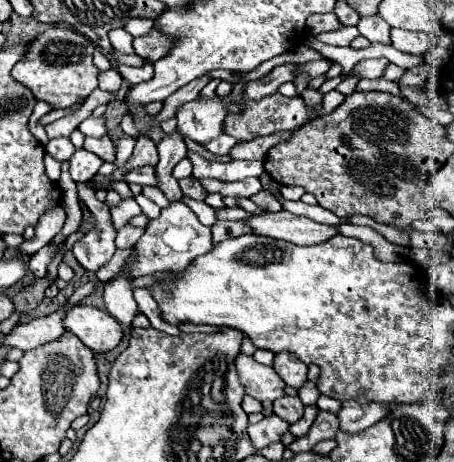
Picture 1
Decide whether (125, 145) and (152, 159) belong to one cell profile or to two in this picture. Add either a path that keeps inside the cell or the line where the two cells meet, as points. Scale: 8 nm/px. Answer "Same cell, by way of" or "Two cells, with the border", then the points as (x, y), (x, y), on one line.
Two cells, with the border (119, 168), (124, 166), (127, 163), (127, 161), (129, 161), (129, 159), (131, 158), (136, 143), (135, 139)

